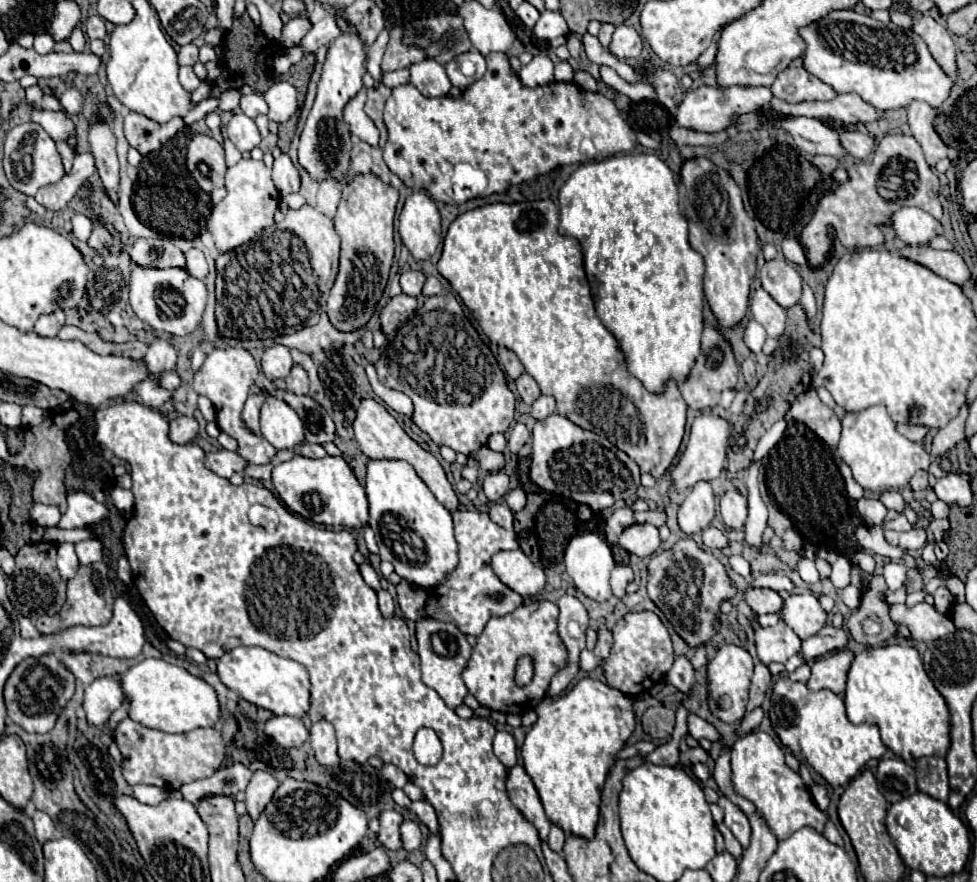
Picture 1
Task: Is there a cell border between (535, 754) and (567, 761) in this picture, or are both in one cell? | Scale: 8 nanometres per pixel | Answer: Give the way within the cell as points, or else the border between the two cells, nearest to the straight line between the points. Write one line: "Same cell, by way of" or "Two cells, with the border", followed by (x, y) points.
Same cell, by way of (533, 758), (545, 760)

